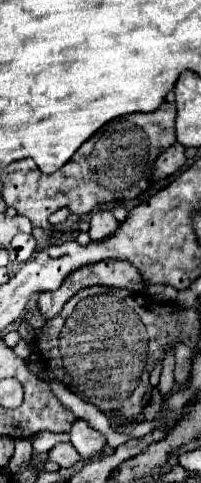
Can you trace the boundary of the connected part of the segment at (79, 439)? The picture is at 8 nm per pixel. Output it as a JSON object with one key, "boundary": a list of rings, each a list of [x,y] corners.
{"boundary":[[[77,418],[69,430],[69,442],[75,446],[75,450],[87,458],[87,456],[93,456],[97,452],[101,452],[101,448],[105,446],[105,438],[93,430],[85,420]]]}

